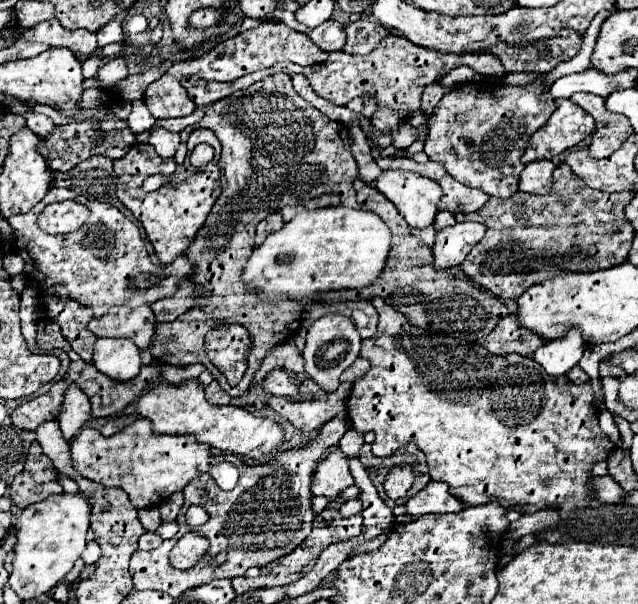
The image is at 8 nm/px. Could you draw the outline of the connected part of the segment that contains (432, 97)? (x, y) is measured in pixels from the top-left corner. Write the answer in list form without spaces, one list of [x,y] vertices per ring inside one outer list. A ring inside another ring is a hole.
[[[439,82],[435,84],[429,84],[425,90],[423,90],[423,102],[421,102],[421,108],[425,114],[431,114],[433,108],[437,106],[437,102],[443,98],[443,94],[447,94],[451,88],[445,88],[441,86]]]

